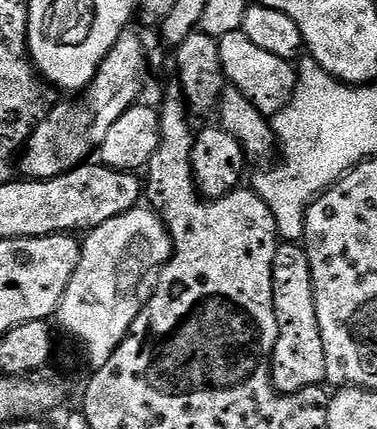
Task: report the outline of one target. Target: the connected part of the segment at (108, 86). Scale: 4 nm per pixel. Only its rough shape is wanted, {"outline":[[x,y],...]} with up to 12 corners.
{"outline":[[126,28],[73,105],[24,142],[21,178],[85,164],[143,98],[144,41]]}

